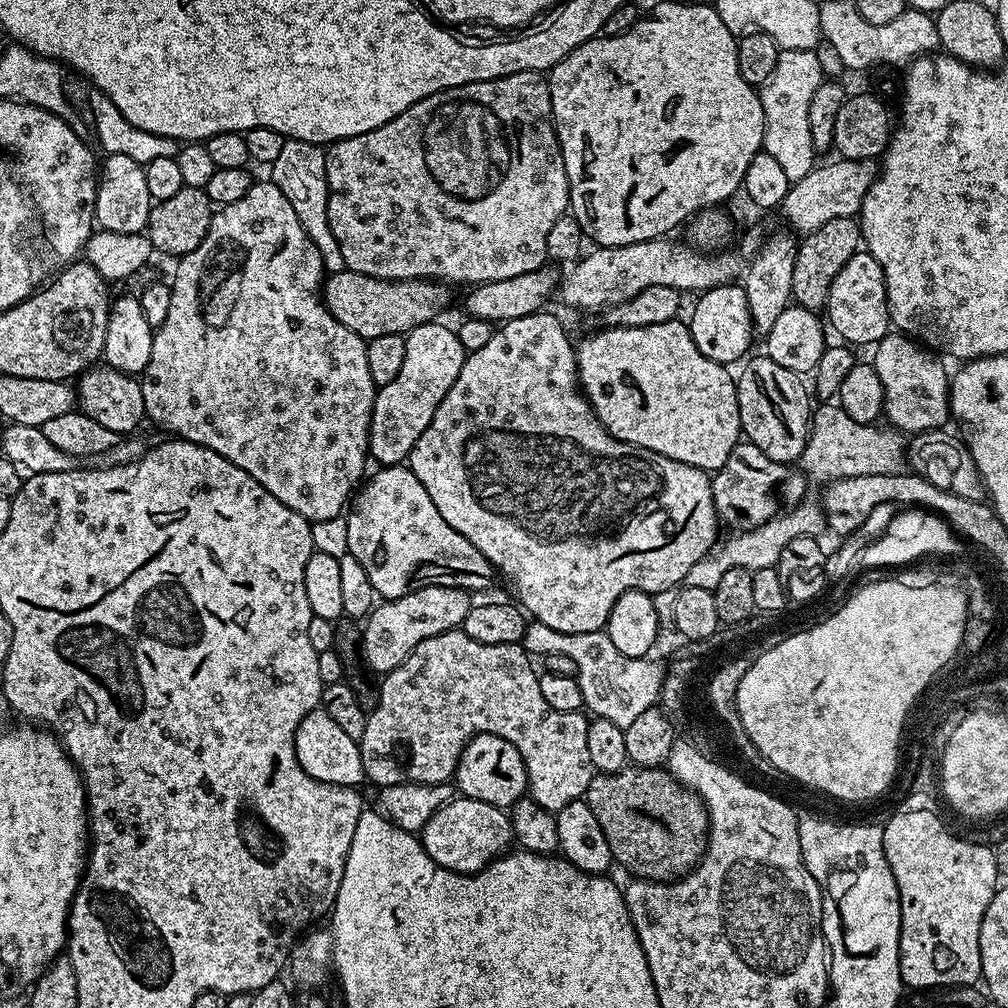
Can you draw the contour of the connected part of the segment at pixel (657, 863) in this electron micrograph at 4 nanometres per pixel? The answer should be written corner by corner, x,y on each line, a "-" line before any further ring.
625,766
621,772
593,775
586,793
590,810
610,842
612,859
642,880
678,880
699,864
708,848
708,808
698,792
690,790
663,767

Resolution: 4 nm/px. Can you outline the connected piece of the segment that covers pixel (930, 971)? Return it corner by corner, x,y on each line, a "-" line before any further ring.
916,808
913,812
896,812
888,821
883,821
884,829
884,853
886,862
894,874
894,882
898,886
900,895
900,979
905,985
908,984
912,990
924,990
920,988
941,988
947,989
949,986
972,986
981,979
982,958
980,957
980,927
982,918
986,914
986,906
994,898
998,887
998,873
996,870
996,854
991,847
984,844
971,844
968,840
963,840
960,836
948,832
948,828
932,812
927,812
924,808

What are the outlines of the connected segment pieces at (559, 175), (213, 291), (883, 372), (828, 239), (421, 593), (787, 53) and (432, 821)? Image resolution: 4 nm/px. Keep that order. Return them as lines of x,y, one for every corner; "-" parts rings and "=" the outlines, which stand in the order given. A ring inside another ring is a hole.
515,72
493,80
475,80
462,86
430,92
426,98
414,102
414,106
402,110
398,118
390,118
382,126
366,134
336,140
327,145
326,174
328,184
328,221
330,231
342,250
345,269
383,280
439,280
449,286
468,284
475,286
486,282
498,282
502,278
514,278
517,274
530,274
530,270
545,267
546,238
558,218
569,211
568,179
556,126
552,122
552,103
548,81
538,72
=
264,178
261,184
260,181
253,183
252,188
246,190
246,195
238,198
238,202
223,205
213,215
206,238
198,242
193,252
179,257
177,264
180,265
176,268
176,277
171,277
170,280
170,311
166,313
166,322
162,322
162,326
153,331
150,362
139,377
145,417
149,421
152,419
158,427
165,428
173,437
189,440
222,454
222,458
234,462
238,470
246,470
250,478
266,486
266,490
270,490
270,494
274,494
278,502
290,506
290,510
302,514
310,522
341,515
366,476
364,463
369,463
370,460
368,431
377,387
370,378
370,366
366,366
366,341
354,334
354,330
346,330
346,326
342,326
342,322
338,322
338,318
334,318
334,314
330,314
330,310
324,305
324,259
318,246
314,246
314,242
298,222
294,206
290,206
286,194
282,194
282,190
278,190
271,179
=
889,334
875,345
876,360
874,367
878,378
882,378
884,387
883,415
888,416
887,423
904,434
934,432
943,429
944,423
950,420
950,372
944,369
945,361
935,351
917,342
913,337
903,334
=
853,217
833,218
826,226
818,226
818,230
807,233
799,241
794,262
794,286
792,299
799,307
820,310
827,305
830,282
850,262
855,252
861,251
862,237
860,225
=
426,586
414,590
410,594
406,594
402,598
394,598
387,601
384,608
384,628
376,628
376,624
372,618
365,619
362,627
364,627
364,660
379,674
387,674
395,670
404,659
414,650
414,646
418,646
418,642
422,642
426,638
434,638
443,632
451,632
459,629
464,623
468,611
473,608
474,600
465,589
451,588
450,586
=
786,49
779,53
773,74
759,89
764,111
764,147
780,163
789,182
806,178
818,163
814,142
810,142
810,98
825,79
816,53
810,49
=
457,795
425,821
418,839
423,855
431,863
449,868
452,872
475,874
492,863
497,856
505,855
514,837
512,821
505,809
490,806
490,802
478,802
474,798

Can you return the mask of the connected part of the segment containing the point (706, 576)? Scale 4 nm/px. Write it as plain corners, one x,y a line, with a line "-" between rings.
801,503
799,506
801,508
796,508
793,510
789,516
780,516
781,514
773,515
771,518
764,521
756,528
751,528
749,532
741,532
739,534
733,535
733,540
728,540
723,544
723,542
717,543
713,547
711,552
708,552
702,558
698,558
698,562
694,562
694,566
686,574
683,586
686,587
697,587
699,589
712,591
713,588
718,586
718,581
724,577
726,570
734,570
735,568
741,568
747,572
753,573
758,570
766,570
767,568
775,568
778,558
782,554
782,546
786,546
786,542
791,542
794,538
799,536
815,536
819,537
820,527
823,529
825,527
826,521
824,519
824,513
819,507
816,508
812,504

